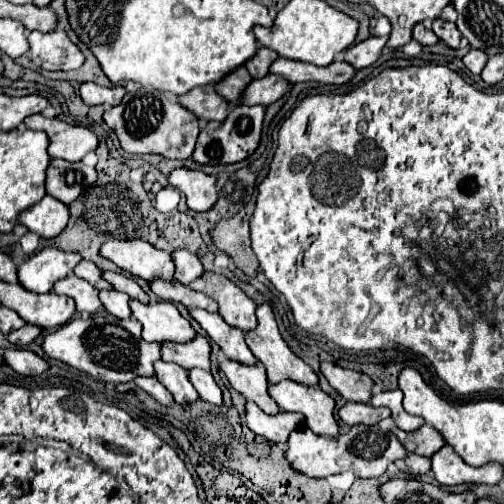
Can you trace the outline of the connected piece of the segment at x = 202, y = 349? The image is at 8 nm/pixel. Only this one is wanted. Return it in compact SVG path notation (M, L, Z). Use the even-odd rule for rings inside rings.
M197 336L195 340L185 344L165 342L161 346L161 352L165 362L179 364L185 370L193 370L193 368L211 370L211 344L203 336Z

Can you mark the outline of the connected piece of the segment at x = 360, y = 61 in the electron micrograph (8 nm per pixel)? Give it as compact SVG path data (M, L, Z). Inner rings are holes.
M371 36L371 38L367 38L367 40L363 40L363 42L355 44L355 46L349 46L349 50L343 52L343 58L347 60L347 64L355 66L357 70L367 68L379 58L385 42L387 42L387 38Z

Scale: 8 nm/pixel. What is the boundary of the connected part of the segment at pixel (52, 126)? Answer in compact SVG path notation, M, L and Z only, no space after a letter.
M33 114L25 118L25 126L31 130L43 130L49 136L51 158L79 162L87 152L93 152L97 148L97 136L91 130L83 126L71 126L59 118Z

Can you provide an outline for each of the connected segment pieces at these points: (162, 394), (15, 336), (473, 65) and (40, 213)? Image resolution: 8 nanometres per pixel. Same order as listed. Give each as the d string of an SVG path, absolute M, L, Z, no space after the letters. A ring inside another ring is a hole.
M135 378L135 384L147 392L151 398L155 398L161 406L171 406L173 404L173 398L171 398L171 392L157 380L157 378Z
M25 324L23 328L19 328L19 330L15 330L15 332L11 332L9 336L7 336L7 340L13 344L13 346L27 346L27 344L31 344L39 334L43 332L43 328L39 328L39 326L33 326L33 324Z
M469 50L469 52L463 56L463 64L465 64L473 74L481 74L485 62L487 62L487 54L485 54L483 50Z
M45 196L41 202L21 212L19 222L41 238L55 238L65 230L69 222L69 206L57 198Z

